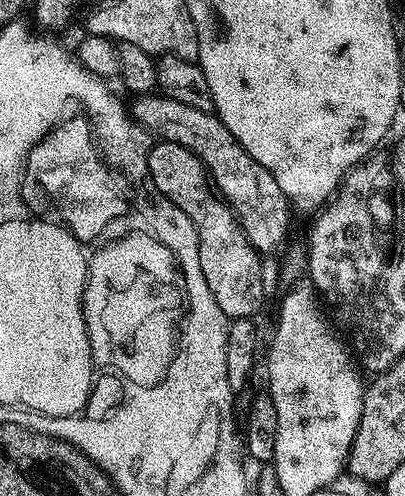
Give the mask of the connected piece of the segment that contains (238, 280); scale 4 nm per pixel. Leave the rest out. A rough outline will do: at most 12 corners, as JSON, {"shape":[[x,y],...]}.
{"shape":[[188,147],[148,168],[199,237],[200,273],[227,318],[254,318],[263,255]]}

